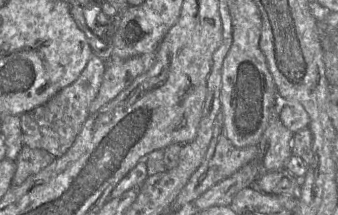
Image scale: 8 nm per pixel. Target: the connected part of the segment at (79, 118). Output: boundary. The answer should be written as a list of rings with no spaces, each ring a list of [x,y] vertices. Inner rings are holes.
[[[93,54],[76,81],[59,91],[47,103],[21,115],[23,145],[46,150],[54,158],[64,155],[90,116],[89,107],[99,92],[106,68],[107,62]]]

